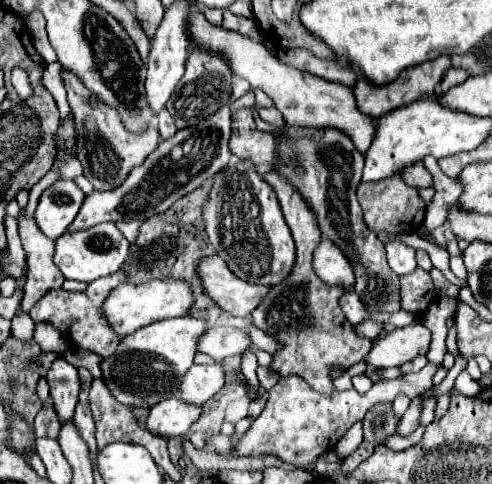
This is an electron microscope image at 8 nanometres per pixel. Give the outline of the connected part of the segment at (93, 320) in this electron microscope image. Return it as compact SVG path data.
M116 272L104 278L98 278L94 282L90 282L86 286L86 290L82 292L66 292L66 290L50 290L46 296L42 296L34 308L30 310L30 316L34 322L50 322L54 324L72 344L76 344L78 348L86 348L96 352L102 358L108 358L114 354L120 338L114 334L114 330L108 326L108 322L104 320L104 316L100 314L100 306L106 300L106 296L110 294L112 288L116 288L118 284L126 282L124 272Z

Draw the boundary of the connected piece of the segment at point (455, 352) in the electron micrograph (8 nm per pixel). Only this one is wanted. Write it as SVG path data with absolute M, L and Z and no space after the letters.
M450 318L450 320L448 320L448 336L446 339L446 347L447 347L447 351L449 351L449 353L451 353L455 359L461 356L456 344L457 343L456 337L457 337L457 332L454 324L454 318Z

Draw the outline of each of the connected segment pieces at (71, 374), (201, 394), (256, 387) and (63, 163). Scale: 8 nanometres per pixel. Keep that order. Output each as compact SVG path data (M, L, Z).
M58 358L52 364L46 380L50 384L50 398L60 416L60 422L70 420L74 416L74 408L76 408L78 392L80 392L78 368Z
M220 362L210 366L192 366L180 384L180 400L184 404L206 404L224 386L224 368Z
M246 348L246 352L242 354L242 374L246 376L246 380L250 382L250 394L254 396L256 392L260 392L260 384L258 384L258 378L256 378L256 356L252 352L252 348Z
M58 152L58 156L56 156L56 162L54 162L54 166L50 168L50 172L34 186L34 188L30 188L30 200L28 200L28 212L30 214L34 214L34 210L36 210L36 204L38 204L38 198L40 198L40 192L44 190L44 188L48 188L56 178L70 178L70 180L74 180L76 176L80 176L82 174L82 164L78 162L78 158L74 156L74 154L68 154L68 152Z

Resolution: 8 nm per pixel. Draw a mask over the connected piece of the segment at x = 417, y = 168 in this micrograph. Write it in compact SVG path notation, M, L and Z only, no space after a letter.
M414 164L412 168L406 168L406 172L402 172L402 178L406 180L406 184L420 188L420 186L432 186L432 176L428 174L428 170L424 168L424 164Z

